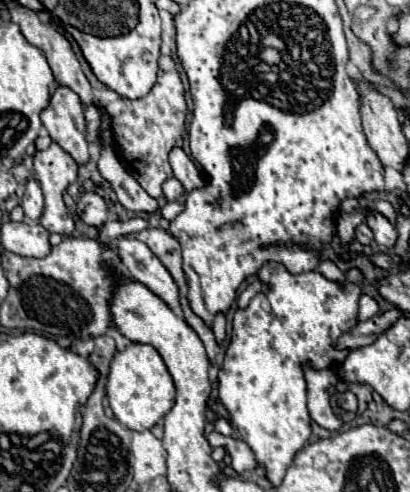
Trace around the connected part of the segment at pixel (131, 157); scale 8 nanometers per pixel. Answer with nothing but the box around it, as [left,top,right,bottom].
[105,54,187,198]

